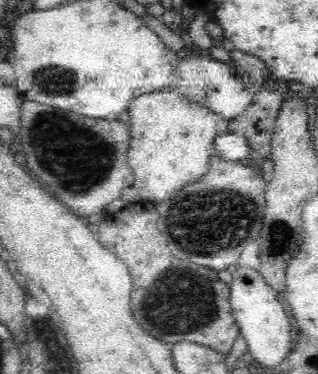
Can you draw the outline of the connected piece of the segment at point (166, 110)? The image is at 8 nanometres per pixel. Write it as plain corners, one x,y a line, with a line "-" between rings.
154,93
130,101
129,130
131,147
127,162
134,174
132,187
142,201
154,205
167,202
183,188
195,184
207,174
214,155
219,115
205,107
191,105
177,93

